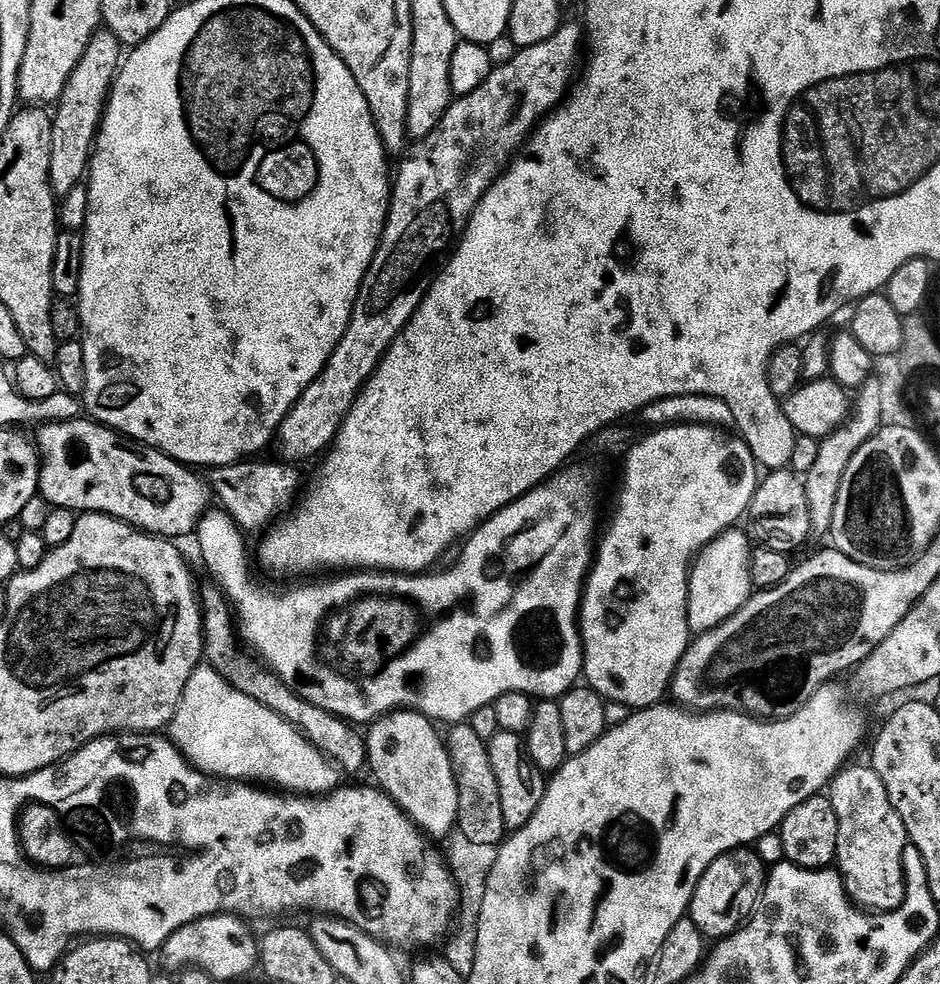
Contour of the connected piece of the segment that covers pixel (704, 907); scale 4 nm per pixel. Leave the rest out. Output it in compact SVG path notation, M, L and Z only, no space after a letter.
M747 847L734 848L713 856L707 861L708 869L700 876L696 889L691 889L687 915L706 938L731 936L756 907L766 879L766 865Z

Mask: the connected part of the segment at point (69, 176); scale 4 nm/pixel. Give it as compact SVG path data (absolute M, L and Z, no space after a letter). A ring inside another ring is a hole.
M107 30L97 31L92 40L89 41L76 68L70 74L60 99L54 108L52 116L52 149L50 150L50 182L53 193L57 197L68 196L76 188L76 183L83 181L86 169L90 163L90 153L94 147L96 133L101 120L104 119L104 109L108 103L108 93L112 91L112 81L115 80L117 72L122 67L122 45L120 39L113 32Z

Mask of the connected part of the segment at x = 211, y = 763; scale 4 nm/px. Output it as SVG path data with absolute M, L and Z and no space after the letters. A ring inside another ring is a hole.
M211 666L198 667L190 674L170 725L170 739L192 767L209 778L255 782L288 794L305 796L327 794L338 784L337 769L298 729L286 723L273 710L268 710L266 706L259 705L246 694L240 693Z

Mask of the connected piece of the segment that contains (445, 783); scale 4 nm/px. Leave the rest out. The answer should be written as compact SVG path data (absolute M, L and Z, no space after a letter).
M397 710L380 717L366 732L366 764L376 775L375 783L421 832L432 838L453 831L457 814L456 782L445 743L436 728L421 712Z

